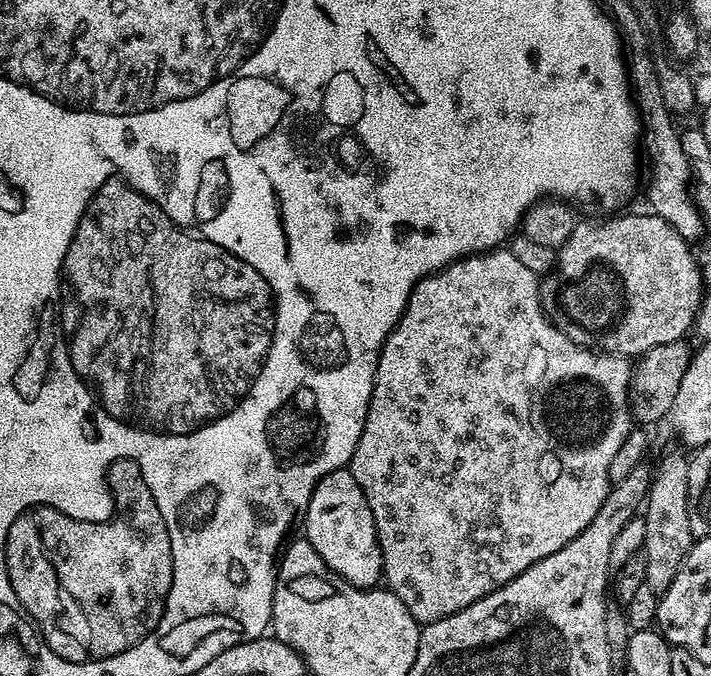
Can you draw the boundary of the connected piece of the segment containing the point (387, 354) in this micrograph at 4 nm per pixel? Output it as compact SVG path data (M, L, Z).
M493 250L453 260L439 272L419 280L400 321L380 347L376 377L372 379L372 397L362 426L362 438L358 438L358 446L352 455L350 471L358 486L362 486L368 509L374 514L384 563L383 583L387 591L402 598L406 610L421 625L433 624L435 620L462 611L506 582L518 578L518 574L534 566L534 562L550 558L550 554L562 550L566 542L578 538L578 534L590 526L590 518L598 514L598 506L602 506L606 498L610 487L610 462L634 427L630 411L633 365L627 356L605 354L583 343L575 344L563 327L555 328L551 323L555 324L544 311L542 284L537 273L522 266L512 251Z

